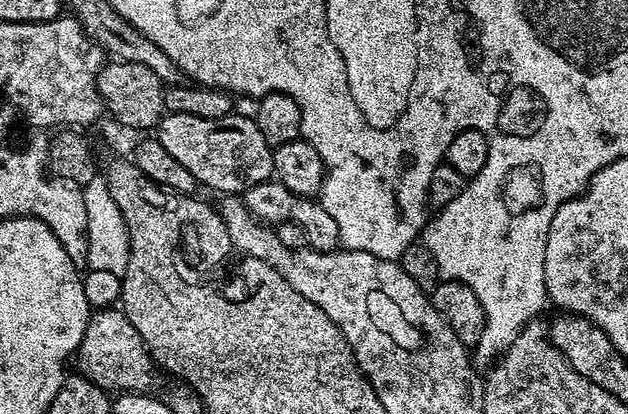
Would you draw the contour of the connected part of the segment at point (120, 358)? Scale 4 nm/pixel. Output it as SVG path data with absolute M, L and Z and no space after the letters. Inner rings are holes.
M96 309L87 322L77 351L78 373L108 392L147 392L152 388L156 363L122 309Z

